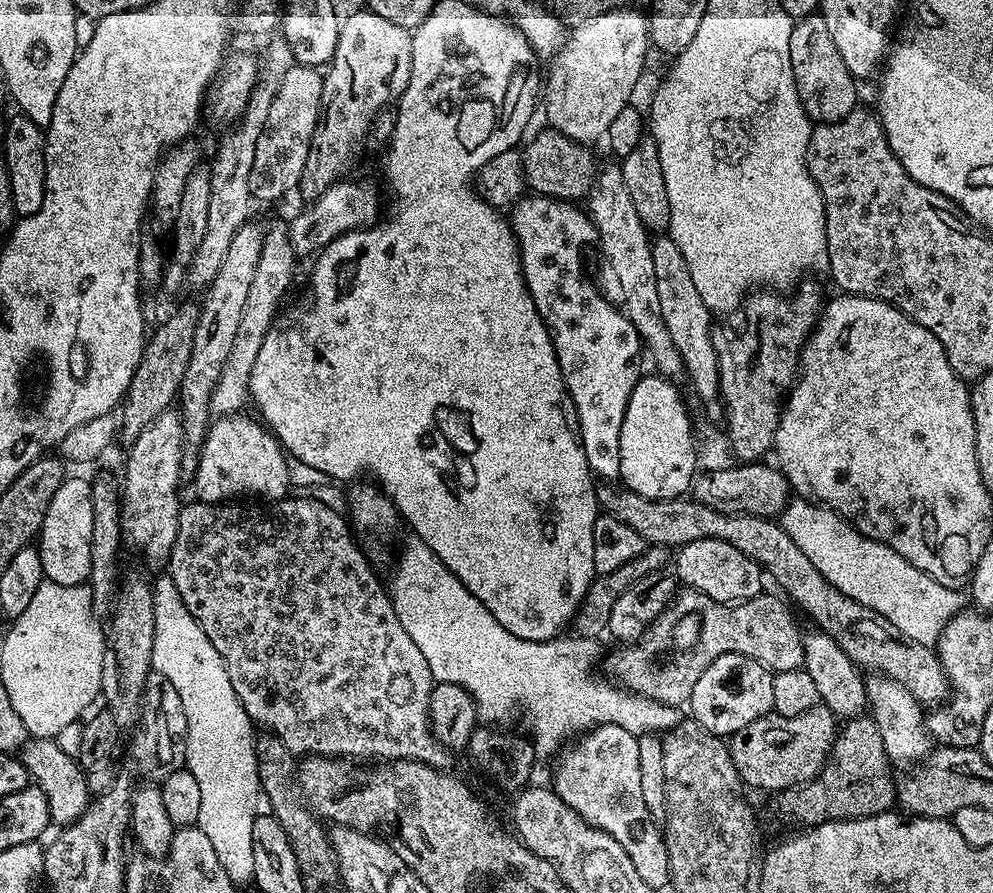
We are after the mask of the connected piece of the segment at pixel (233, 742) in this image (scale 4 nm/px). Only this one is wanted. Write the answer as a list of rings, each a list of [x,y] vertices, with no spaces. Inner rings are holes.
[[[171,578],[164,580],[164,596],[162,592],[162,613],[168,617],[168,640],[164,640],[164,668],[156,672],[168,672],[172,676],[171,684],[178,690],[178,698],[182,698],[182,710],[188,723],[188,741],[184,751],[184,762],[190,774],[198,781],[202,794],[202,807],[198,810],[198,826],[210,838],[214,845],[214,854],[218,854],[218,862],[226,866],[226,874],[232,873],[232,860],[250,859],[250,815],[248,816],[248,772],[256,767],[256,742],[254,725],[246,714],[238,694],[234,694],[234,686],[230,682],[228,668],[224,660],[214,650],[210,638],[202,630],[202,626],[186,610],[178,590]],[[224,844],[232,846],[232,852],[224,852]]]

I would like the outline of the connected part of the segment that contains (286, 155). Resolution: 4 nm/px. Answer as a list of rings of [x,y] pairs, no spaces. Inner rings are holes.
[[[294,66],[286,79],[282,81],[282,90],[270,106],[270,115],[266,117],[266,126],[258,134],[258,146],[254,146],[254,166],[250,170],[250,194],[253,201],[268,204],[271,200],[280,200],[304,176],[304,167],[312,152],[312,135],[320,116],[320,99],[322,98],[323,75],[320,68]]]

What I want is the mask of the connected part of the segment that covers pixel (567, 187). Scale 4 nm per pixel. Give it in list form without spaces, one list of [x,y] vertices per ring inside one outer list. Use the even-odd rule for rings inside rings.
[[[543,130],[532,141],[523,145],[523,166],[526,184],[533,193],[554,196],[559,200],[576,202],[587,197],[592,183],[596,180],[598,163],[592,157],[592,148],[566,138],[561,132]]]

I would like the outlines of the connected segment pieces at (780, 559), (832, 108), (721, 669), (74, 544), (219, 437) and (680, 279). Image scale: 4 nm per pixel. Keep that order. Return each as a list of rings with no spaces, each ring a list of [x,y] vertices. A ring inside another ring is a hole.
[[[612,482],[596,484],[596,503],[607,515],[626,522],[630,530],[638,530],[640,537],[649,545],[663,544],[669,550],[678,550],[682,545],[695,540],[730,542],[730,546],[742,550],[742,554],[755,560],[771,579],[773,576],[777,586],[781,588],[779,591],[788,592],[787,599],[797,609],[800,607],[816,623],[813,625],[819,631],[830,634],[830,638],[834,638],[834,642],[838,642],[838,646],[842,646],[842,650],[846,650],[848,657],[858,666],[868,666],[869,671],[888,676],[901,684],[903,688],[910,690],[910,694],[921,706],[940,706],[948,700],[948,676],[940,665],[937,653],[929,645],[905,640],[886,618],[877,616],[874,610],[854,602],[854,598],[844,596],[834,586],[830,586],[830,582],[826,582],[826,578],[818,574],[814,562],[810,562],[810,558],[806,558],[806,554],[802,554],[802,550],[794,546],[794,538],[790,538],[790,534],[786,534],[786,530],[775,519],[719,512],[710,506],[702,506],[691,498],[642,498],[642,494],[634,494],[629,488]]]
[[[819,14],[804,16],[793,23],[790,30],[790,70],[794,74],[798,98],[809,120],[816,124],[838,122],[858,107],[858,81],[850,74],[846,62],[842,62],[842,54],[838,54],[838,46],[834,46],[834,38],[830,38],[830,30]]]
[[[722,654],[702,670],[702,678],[694,682],[692,696],[686,701],[692,707],[691,719],[697,720],[707,732],[730,738],[742,726],[750,726],[758,718],[772,712],[774,702],[773,673],[763,668],[754,658],[742,654]]]
[[[82,477],[66,478],[46,510],[44,525],[40,527],[38,547],[47,579],[62,586],[74,586],[87,581],[90,566],[90,537],[94,534],[94,502],[91,483]]]
[[[234,414],[230,416],[228,420],[229,428],[222,425],[225,423],[216,422],[207,429],[205,441],[200,450],[202,458],[196,466],[194,478],[199,499],[211,500],[213,504],[221,504],[236,500],[238,496],[258,496],[268,499],[268,502],[278,502],[289,495],[289,459],[285,454],[283,445],[263,423],[259,421],[256,423],[244,415]]]
[[[660,234],[652,240],[652,257],[654,258],[654,283],[658,286],[658,306],[662,306],[662,322],[666,322],[666,330],[670,330],[670,339],[678,346],[678,354],[682,354],[682,362],[687,380],[692,382],[696,396],[704,403],[703,415],[716,422],[724,415],[724,406],[720,399],[720,371],[718,370],[718,347],[712,342],[713,313],[708,311],[706,302],[702,302],[702,294],[694,287],[694,278],[690,278],[690,270],[686,270],[686,258],[682,258],[682,250],[667,234]]]

